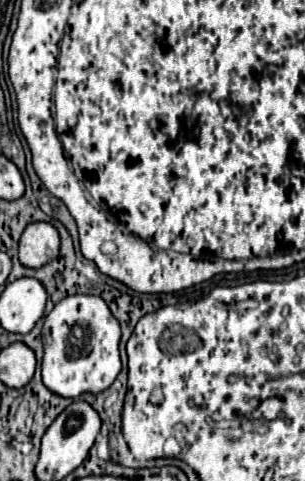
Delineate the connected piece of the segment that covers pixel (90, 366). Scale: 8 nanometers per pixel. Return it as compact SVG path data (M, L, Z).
M67 296L63 298L47 316L43 324L43 362L41 362L41 378L49 392L61 398L77 398L85 392L99 394L107 390L117 374L121 372L121 358L119 358L119 340L121 328L119 322L113 318L111 310L99 296Z

